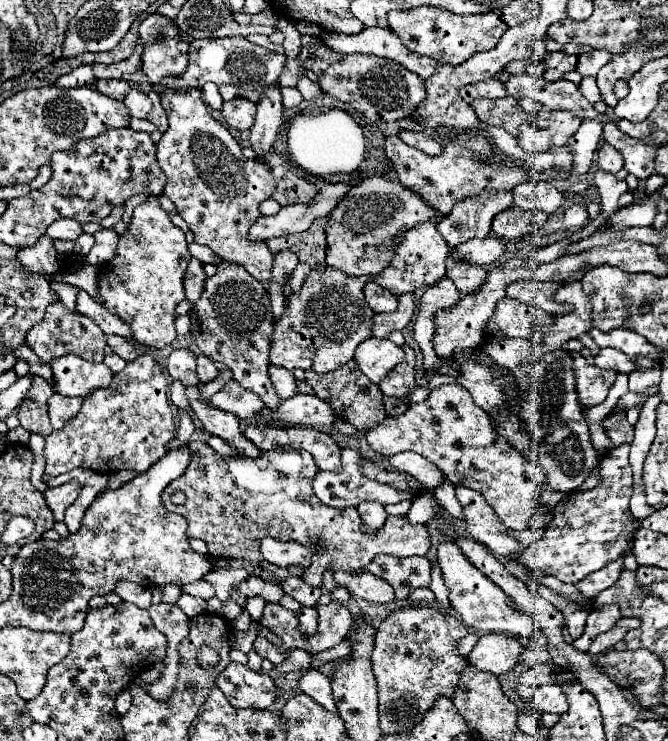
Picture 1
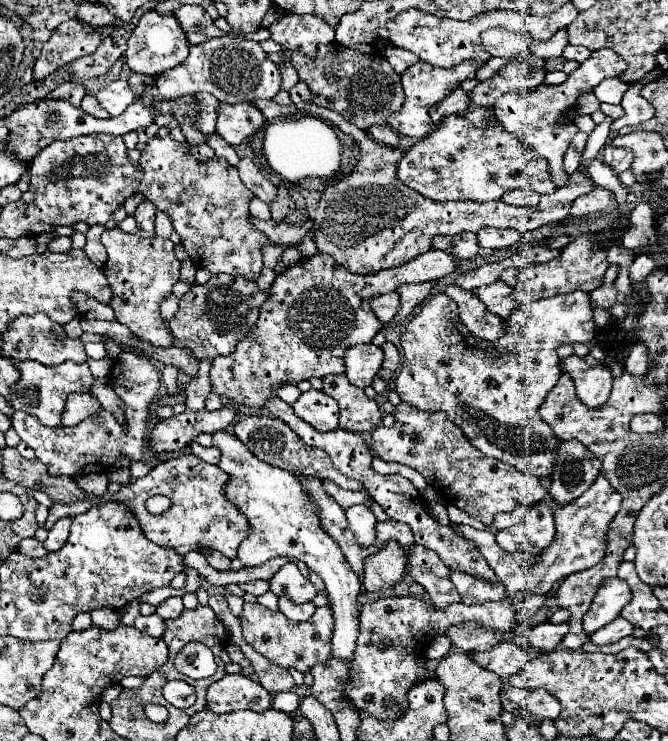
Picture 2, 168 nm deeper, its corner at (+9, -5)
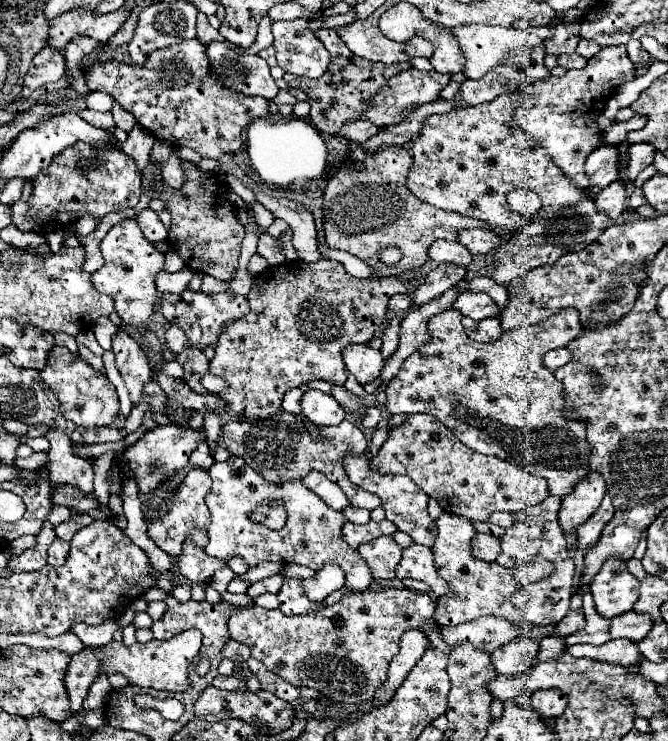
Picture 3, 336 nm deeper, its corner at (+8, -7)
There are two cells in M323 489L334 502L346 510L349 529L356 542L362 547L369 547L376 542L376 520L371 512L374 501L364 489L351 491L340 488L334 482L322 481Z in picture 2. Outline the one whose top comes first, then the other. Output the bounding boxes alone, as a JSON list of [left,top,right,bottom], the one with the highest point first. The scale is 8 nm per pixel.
[[322,480,374,511],[346,505,378,547]]

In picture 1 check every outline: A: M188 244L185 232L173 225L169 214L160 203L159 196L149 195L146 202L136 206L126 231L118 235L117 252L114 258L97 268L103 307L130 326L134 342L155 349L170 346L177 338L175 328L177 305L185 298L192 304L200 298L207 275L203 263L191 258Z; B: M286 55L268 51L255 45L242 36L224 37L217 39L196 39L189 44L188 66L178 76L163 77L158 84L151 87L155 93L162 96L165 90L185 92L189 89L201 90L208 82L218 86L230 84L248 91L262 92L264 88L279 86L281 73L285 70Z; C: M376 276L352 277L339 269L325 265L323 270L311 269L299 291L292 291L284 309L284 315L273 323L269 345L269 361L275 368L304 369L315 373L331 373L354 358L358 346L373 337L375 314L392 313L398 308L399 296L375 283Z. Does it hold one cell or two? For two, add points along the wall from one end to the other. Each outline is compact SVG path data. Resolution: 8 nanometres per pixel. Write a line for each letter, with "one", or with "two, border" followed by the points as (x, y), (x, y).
A: two, border (191, 258), (187, 262), (182, 279), (185, 297)
B: one
C: two, border (374, 282), (371, 281), (363, 289), (365, 300), (374, 314)

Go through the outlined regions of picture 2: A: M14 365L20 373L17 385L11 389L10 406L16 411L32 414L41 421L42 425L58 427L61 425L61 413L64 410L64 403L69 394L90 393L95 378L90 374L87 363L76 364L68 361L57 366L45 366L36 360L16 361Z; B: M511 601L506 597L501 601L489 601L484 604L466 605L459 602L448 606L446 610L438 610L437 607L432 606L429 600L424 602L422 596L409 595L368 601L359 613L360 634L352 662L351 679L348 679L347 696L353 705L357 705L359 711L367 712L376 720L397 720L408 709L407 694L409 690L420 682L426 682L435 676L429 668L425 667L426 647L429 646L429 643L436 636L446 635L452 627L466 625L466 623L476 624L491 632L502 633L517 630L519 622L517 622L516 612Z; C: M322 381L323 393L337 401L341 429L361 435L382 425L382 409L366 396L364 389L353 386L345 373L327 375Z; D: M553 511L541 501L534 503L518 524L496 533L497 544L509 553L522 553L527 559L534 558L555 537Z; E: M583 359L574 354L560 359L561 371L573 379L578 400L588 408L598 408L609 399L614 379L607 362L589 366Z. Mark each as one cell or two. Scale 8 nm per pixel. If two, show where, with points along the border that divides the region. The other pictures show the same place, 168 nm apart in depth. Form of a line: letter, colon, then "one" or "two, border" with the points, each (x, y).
A: one
B: one
C: one
D: one
E: one

